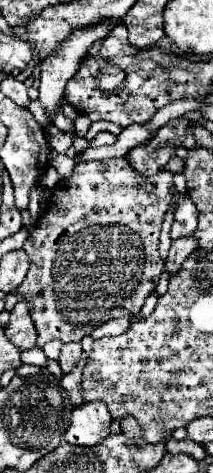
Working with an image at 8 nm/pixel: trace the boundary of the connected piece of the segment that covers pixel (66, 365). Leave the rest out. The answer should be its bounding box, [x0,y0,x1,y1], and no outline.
[60,341,82,373]

